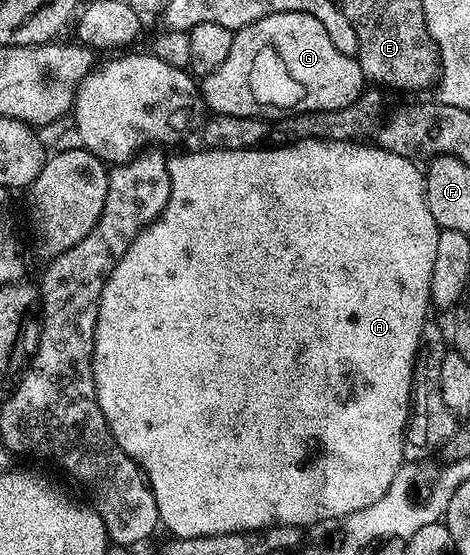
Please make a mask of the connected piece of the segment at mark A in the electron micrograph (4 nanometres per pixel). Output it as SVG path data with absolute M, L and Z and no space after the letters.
M300 140L298 144L282 144L280 146L258 146L247 150L219 150L205 148L201 152L189 152L186 156L168 157L169 180L171 194L167 198L167 206L157 219L152 220L144 230L131 242L131 246L123 254L124 260L141 260L141 256L149 256L149 260L161 260L161 264L149 264L153 272L149 276L173 276L173 280L185 280L185 296L189 296L189 280L193 280L193 300L185 300L185 304L193 304L193 312L97 312L97 325L93 335L93 377L97 401L103 410L103 418L107 418L107 426L121 447L131 459L136 460L149 481L149 488L157 503L161 515L160 523L173 531L174 537L210 536L224 532L252 533L254 530L271 528L275 524L317 524L320 520L340 521L353 511L362 510L378 502L391 486L396 472L403 467L407 445L405 443L405 426L409 423L409 409L413 394L413 363L417 357L417 347L421 341L421 331L427 323L425 316L431 309L429 287L431 286L431 270L435 266L435 242L439 231L435 218L431 218L431 210L425 201L425 177L422 169L407 159L380 146L369 145L369 142L335 142L334 140Z

